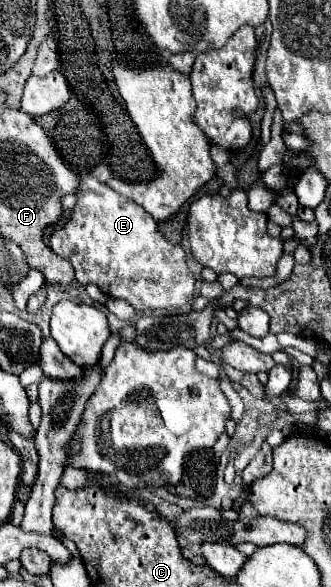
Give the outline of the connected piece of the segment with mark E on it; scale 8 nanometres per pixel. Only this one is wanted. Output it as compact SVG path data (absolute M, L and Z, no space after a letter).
M81 178L81 188L77 194L79 202L73 208L71 220L65 224L65 228L55 230L51 236L51 250L73 264L79 284L95 284L101 288L101 292L127 300L139 312L155 308L179 308L193 300L195 276L187 268L185 250L177 244L167 242L163 234L157 234L157 224L149 212L145 212L133 200L117 194L97 178Z

